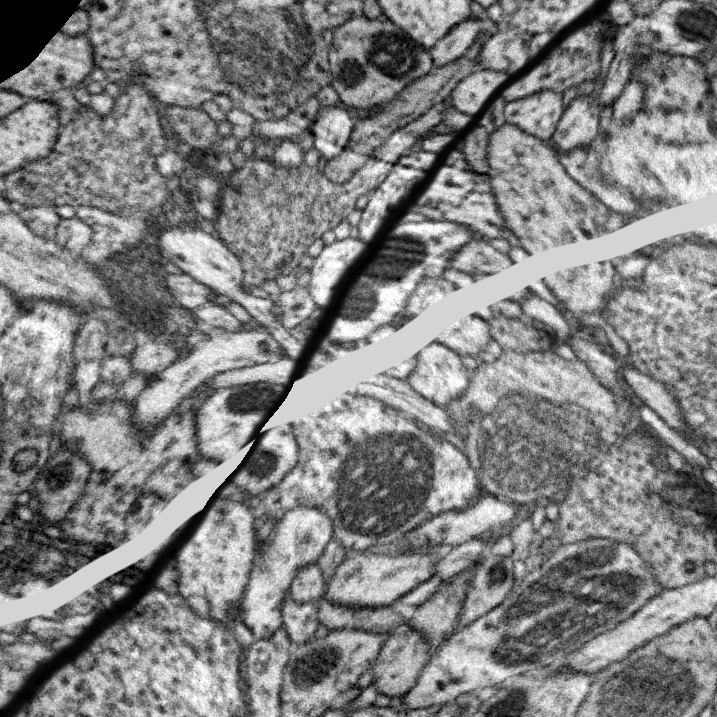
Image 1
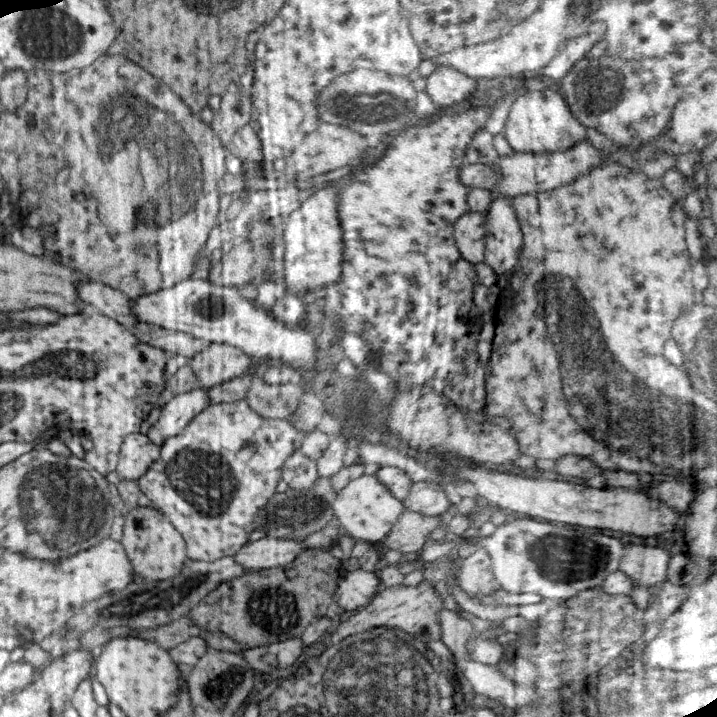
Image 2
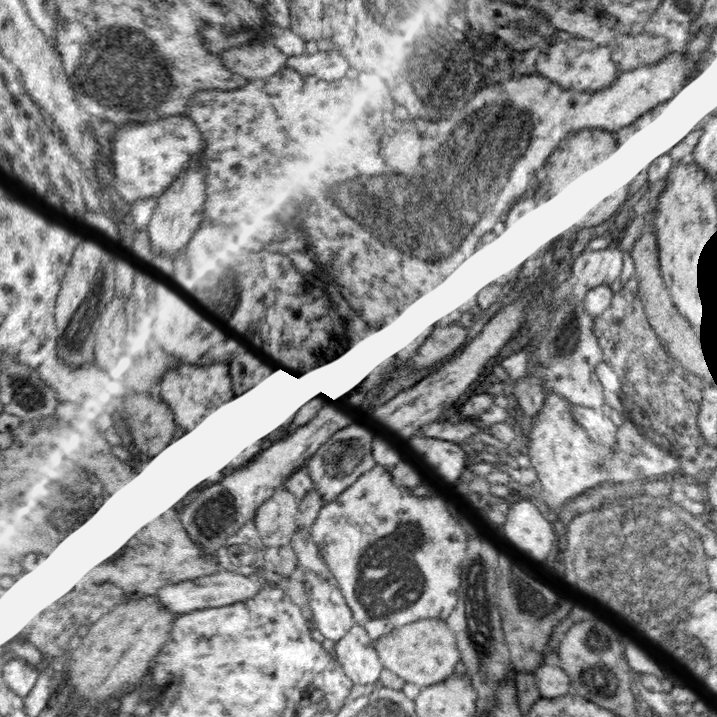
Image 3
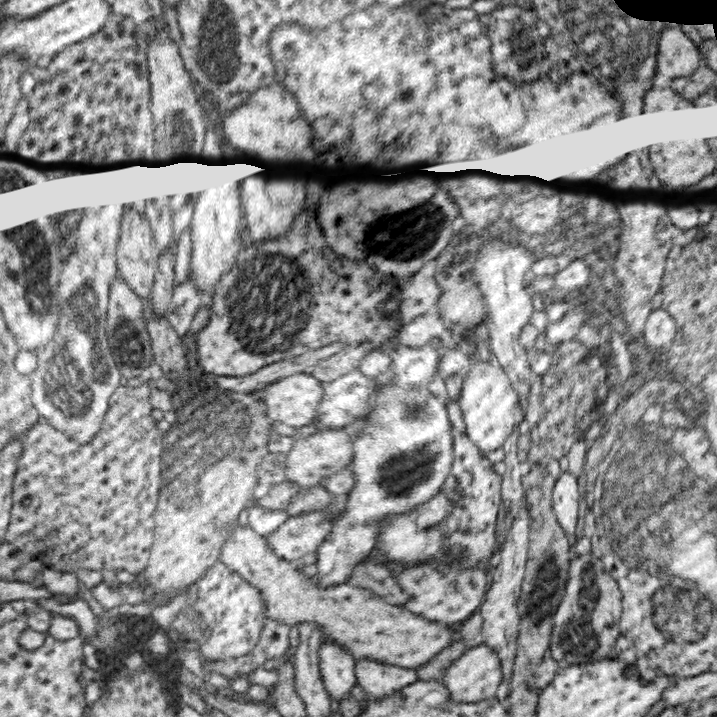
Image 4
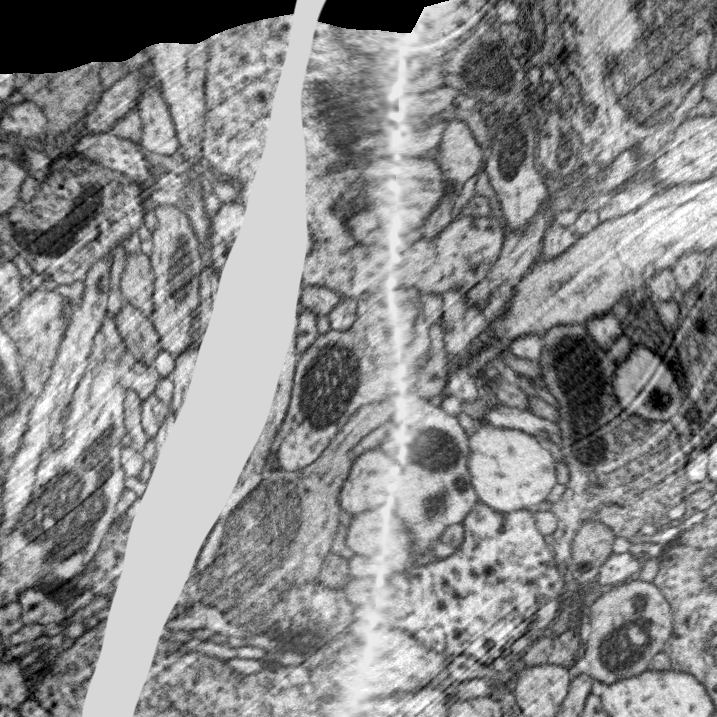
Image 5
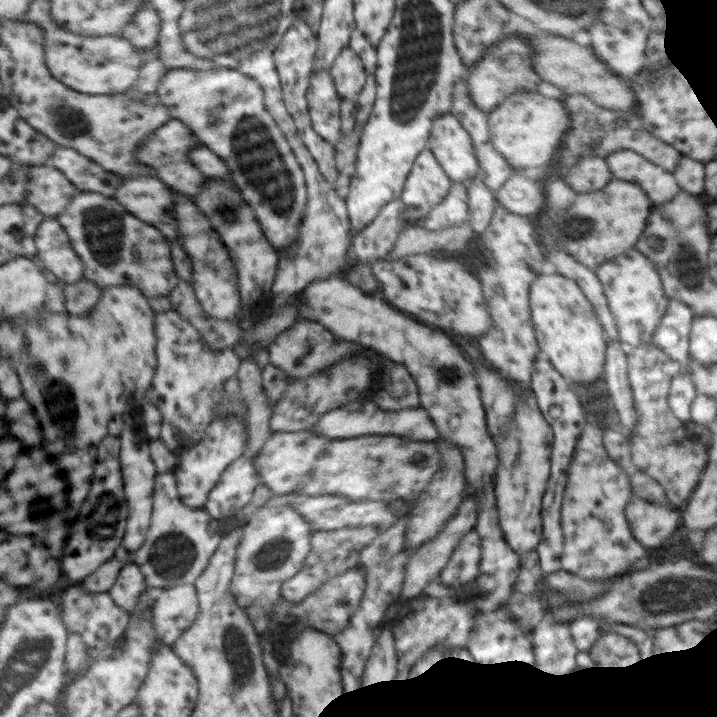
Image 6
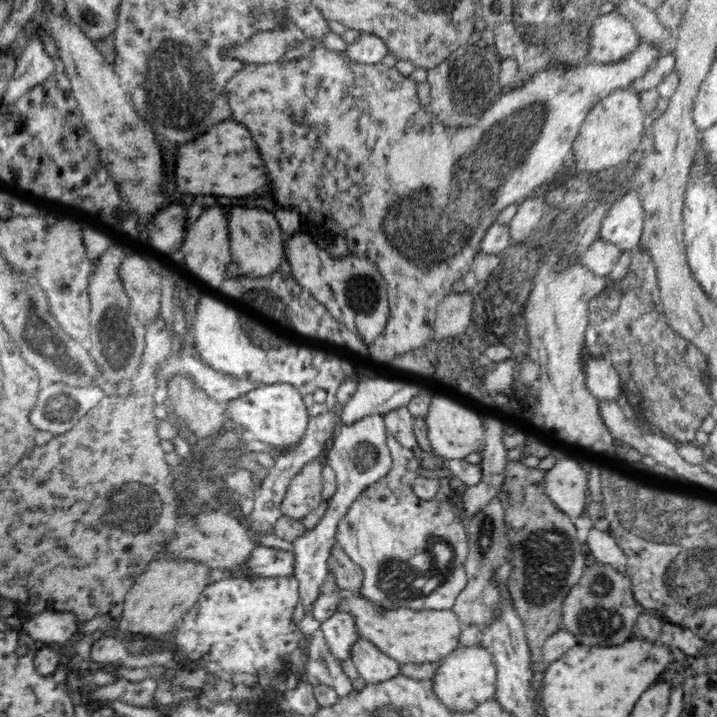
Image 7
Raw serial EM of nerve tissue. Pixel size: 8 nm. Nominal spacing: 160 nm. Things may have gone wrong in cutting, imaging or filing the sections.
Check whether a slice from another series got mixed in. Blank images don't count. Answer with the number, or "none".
6

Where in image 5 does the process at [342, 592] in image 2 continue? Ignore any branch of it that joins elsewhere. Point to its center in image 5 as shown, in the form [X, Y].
[617, 569]

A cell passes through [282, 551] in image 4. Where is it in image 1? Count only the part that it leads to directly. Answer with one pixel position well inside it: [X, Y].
[476, 255]

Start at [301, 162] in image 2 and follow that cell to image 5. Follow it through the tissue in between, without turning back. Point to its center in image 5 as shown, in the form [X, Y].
[137, 286]

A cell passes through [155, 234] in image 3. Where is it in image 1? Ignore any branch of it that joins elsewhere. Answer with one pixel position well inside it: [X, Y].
[356, 579]

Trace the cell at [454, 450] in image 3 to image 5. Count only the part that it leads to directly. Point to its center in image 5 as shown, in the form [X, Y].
[510, 470]

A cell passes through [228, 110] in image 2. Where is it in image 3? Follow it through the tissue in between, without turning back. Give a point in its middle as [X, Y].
[23, 393]

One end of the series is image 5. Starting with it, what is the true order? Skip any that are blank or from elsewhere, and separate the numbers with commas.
5, 1, 4, 7, 3, 2

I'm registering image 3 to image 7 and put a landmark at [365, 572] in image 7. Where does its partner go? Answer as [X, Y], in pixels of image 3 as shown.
[358, 581]

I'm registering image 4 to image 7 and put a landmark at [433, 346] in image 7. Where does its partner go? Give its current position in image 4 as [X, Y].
[497, 260]

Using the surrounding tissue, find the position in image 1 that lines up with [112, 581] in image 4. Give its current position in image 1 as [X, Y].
[685, 432]

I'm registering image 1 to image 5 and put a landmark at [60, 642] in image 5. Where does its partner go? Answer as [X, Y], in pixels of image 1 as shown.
[703, 484]

